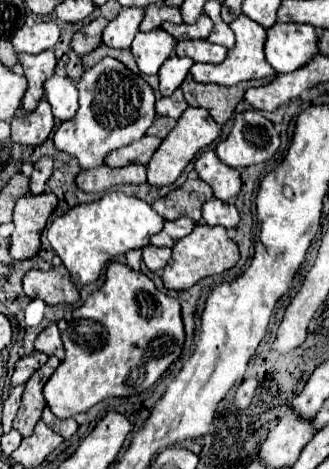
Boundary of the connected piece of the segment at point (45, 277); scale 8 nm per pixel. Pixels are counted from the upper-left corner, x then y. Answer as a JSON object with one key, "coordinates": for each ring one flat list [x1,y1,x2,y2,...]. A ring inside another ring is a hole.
{"coordinates":[[65,266,51,268,49,272,27,272,23,278,23,290,29,298,41,298,49,306,75,304,79,300,79,290,71,282]]}

